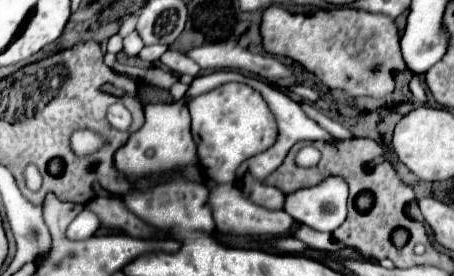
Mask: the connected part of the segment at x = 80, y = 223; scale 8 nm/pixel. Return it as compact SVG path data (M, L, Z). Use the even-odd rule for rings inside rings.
M84 208L84 210L72 220L72 224L68 226L68 238L70 238L70 240L86 240L86 238L94 236L94 232L98 230L98 226L100 226L98 216Z

